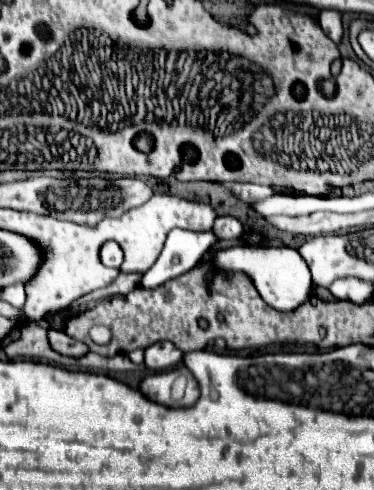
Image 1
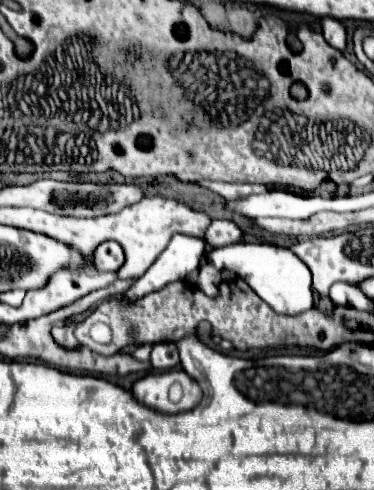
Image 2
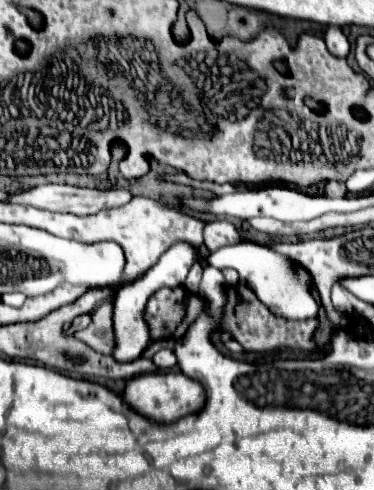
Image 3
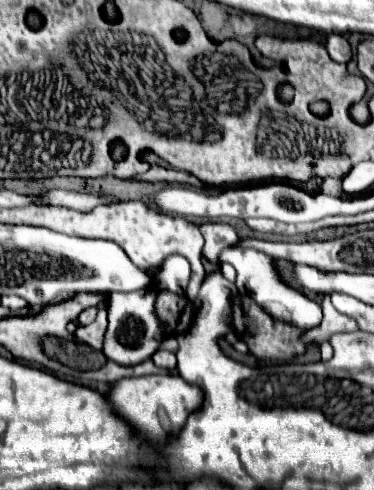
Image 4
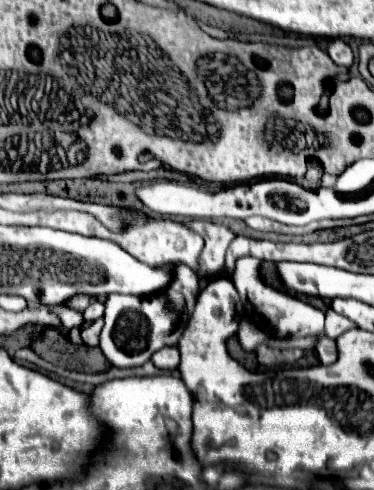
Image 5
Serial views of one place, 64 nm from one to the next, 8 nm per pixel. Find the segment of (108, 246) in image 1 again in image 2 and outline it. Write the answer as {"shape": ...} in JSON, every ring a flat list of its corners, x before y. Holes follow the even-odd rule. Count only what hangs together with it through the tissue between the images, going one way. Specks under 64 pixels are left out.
{"shape":[[102,242,92,256,92,266,98,272,118,272,122,262,124,262,124,254,116,242]]}

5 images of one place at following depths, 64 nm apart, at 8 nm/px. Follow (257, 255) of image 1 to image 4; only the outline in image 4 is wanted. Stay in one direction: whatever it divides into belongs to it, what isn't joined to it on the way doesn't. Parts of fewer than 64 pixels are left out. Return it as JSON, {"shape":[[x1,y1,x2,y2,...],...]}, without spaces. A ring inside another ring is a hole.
{"shape":[[226,248,222,254,220,254,220,262,228,262,236,268,236,288,240,294,248,294,254,298,254,302,258,306,262,306,274,320,280,320,284,324,292,324,300,330,310,330,310,328,316,328,320,326,322,322,322,308,308,300,302,292,298,292,296,288,290,288,286,286,278,272,274,270,274,264,272,264,272,258,270,256,264,256,262,252,256,252,256,250,242,250,242,248]]}

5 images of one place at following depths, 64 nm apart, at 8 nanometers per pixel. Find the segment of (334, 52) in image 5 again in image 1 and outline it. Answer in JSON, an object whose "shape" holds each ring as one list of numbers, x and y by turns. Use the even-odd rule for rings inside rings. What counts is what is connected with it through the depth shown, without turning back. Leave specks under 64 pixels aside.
{"shape":[[320,12,320,26,322,26,324,34,332,42,340,44,344,30,342,30,342,22,340,22,340,14,338,12]]}

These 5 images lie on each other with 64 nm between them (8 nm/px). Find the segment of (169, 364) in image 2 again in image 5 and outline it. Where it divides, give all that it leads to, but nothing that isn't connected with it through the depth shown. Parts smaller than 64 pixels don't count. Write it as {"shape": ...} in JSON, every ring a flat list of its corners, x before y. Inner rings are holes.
{"shape":[[166,346,162,350,158,350,154,356,152,356,152,362,156,368,162,368,162,370,174,370,178,368,180,364,180,350,176,346]]}

